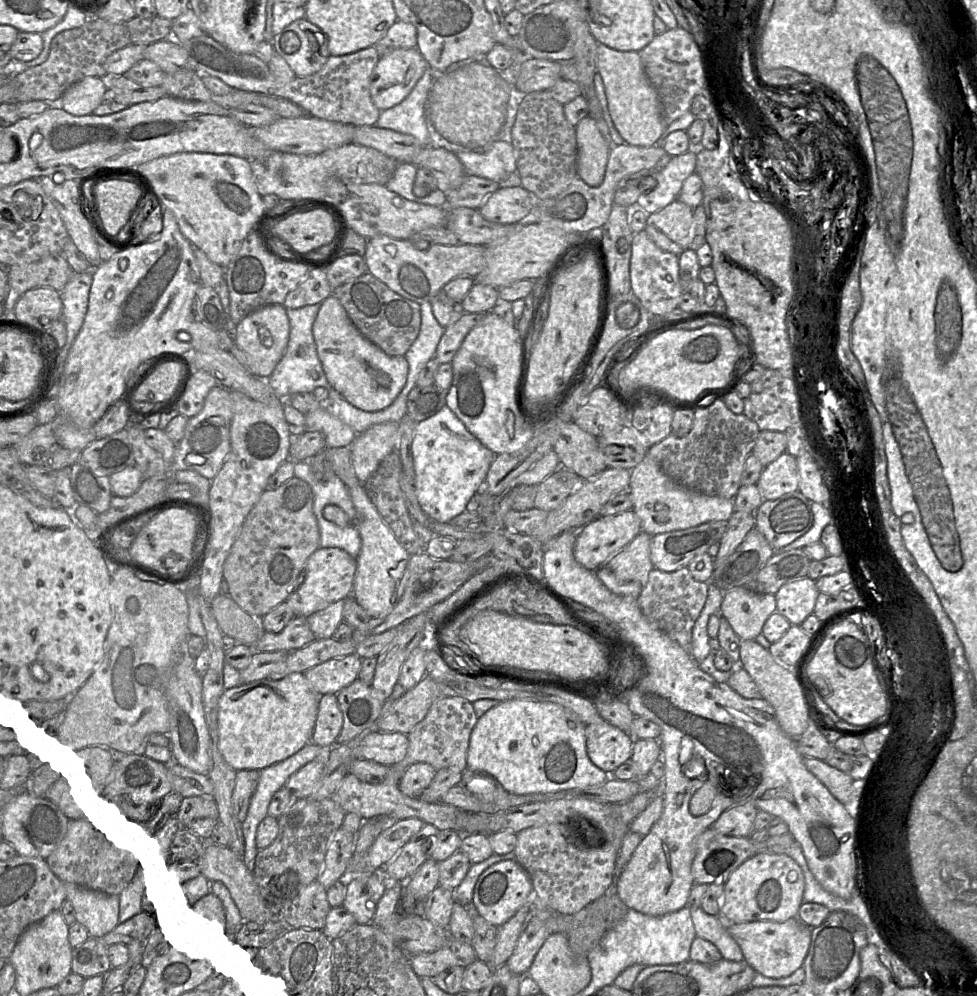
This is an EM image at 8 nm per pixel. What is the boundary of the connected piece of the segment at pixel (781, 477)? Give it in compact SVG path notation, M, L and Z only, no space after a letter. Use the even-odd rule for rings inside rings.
M784 452L764 467L756 485L763 500L776 500L787 493L798 491L799 482L796 457Z

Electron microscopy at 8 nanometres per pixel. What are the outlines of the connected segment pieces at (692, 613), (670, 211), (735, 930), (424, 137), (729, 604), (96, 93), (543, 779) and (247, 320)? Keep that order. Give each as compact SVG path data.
M688 567L665 572L652 569L637 597L642 613L688 653L692 652L692 630L707 600L709 583L696 581Z
M676 199L660 210L648 214L646 225L654 225L670 240L682 248L688 248L694 237L693 209Z
M797 917L783 922L752 921L727 924L727 930L755 972L769 978L784 978L803 966L811 942L811 928Z
M428 67L402 102L381 111L375 126L411 135L423 147L438 146L426 118L426 102L435 75Z
M735 587L724 592L720 615L725 617L734 632L743 640L755 640L762 633L767 619L776 612L776 599L773 594L760 594L748 587Z
M85 77L63 93L58 101L58 108L75 116L92 114L101 104L108 87L107 78Z
M512 699L499 702L478 718L467 750L467 768L491 775L511 794L553 793L585 788L607 781L606 772L595 766L587 754L585 724L569 709L552 702Z
M283 304L266 305L244 317L234 329L234 342L249 359L249 372L269 378L282 359L290 338L290 323Z

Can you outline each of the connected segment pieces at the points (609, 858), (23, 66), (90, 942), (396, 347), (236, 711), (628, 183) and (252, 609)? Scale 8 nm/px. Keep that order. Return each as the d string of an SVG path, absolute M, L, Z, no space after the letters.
M557 824L529 827L517 834L514 854L533 886L532 902L562 914L575 914L614 884L615 847L580 850L562 835Z
M69 5L67 13L65 14L64 18L56 24L54 27L46 30L42 33L43 38L43 49L40 55L28 62L13 62L13 71L22 72L28 68L38 66L44 63L50 52L50 45L53 38L61 33L62 31L78 28L81 27L86 23L90 15L83 13L82 11L78 10L77 8Z
M89 937L73 948L72 972L85 978L112 969L109 946L102 938Z
M369 272L333 289L333 295L357 329L390 356L404 356L419 334L420 304L392 291Z
M294 672L281 680L263 679L225 690L218 703L218 749L226 763L236 772L261 771L280 763L311 742L320 696L311 688L303 673Z
M663 155L654 168L643 169L623 177L616 186L614 204L628 207L637 202L638 197L645 191L654 189L657 184L656 173L663 169L671 159L671 155Z
M293 476L275 490L265 489L247 515L224 563L227 595L254 617L262 617L300 583L309 556L319 548L319 528L313 513L314 494L304 480Z

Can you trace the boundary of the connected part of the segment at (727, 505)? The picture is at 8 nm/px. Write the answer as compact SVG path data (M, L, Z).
M648 456L631 470L628 491L633 502L632 510L641 521L641 531L651 536L684 530L711 521L728 522L734 513L733 499L708 496L683 487L668 477Z

